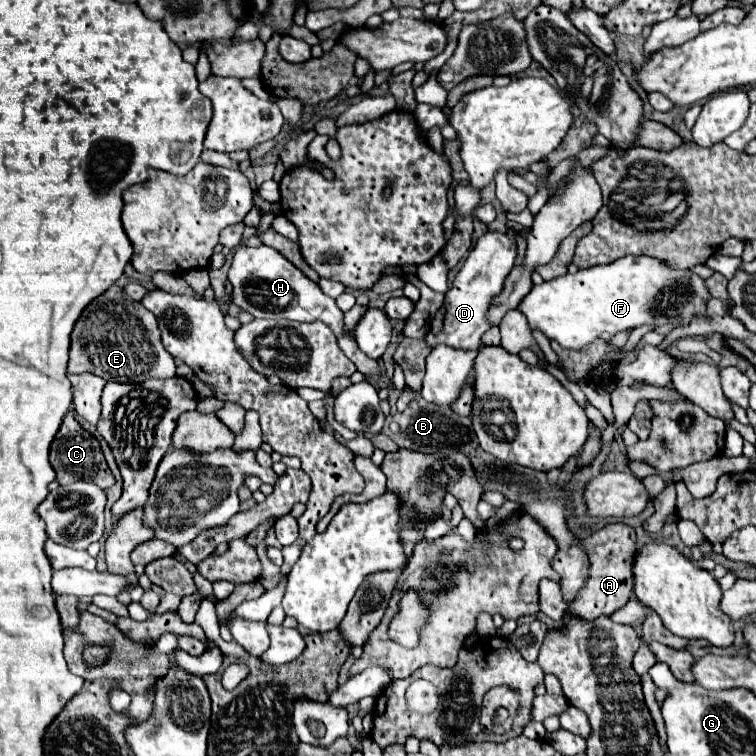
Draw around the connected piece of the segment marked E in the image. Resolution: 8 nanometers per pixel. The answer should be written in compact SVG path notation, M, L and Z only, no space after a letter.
M113 284L109 290L97 296L93 304L87 304L83 314L75 322L75 328L71 332L67 372L89 372L103 380L137 382L145 378L173 378L175 362L173 356L163 348L155 316L139 302L129 300L121 286Z

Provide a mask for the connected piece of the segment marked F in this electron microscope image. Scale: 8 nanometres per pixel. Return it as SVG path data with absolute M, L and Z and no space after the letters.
M623 256L611 264L581 268L577 274L535 284L519 308L531 328L539 328L547 338L557 340L567 350L583 350L603 332L617 334L645 324L677 324L685 328L693 318L709 320L709 300L711 294L705 280L693 270L673 268L665 260L651 256Z

